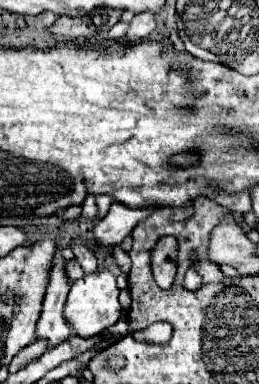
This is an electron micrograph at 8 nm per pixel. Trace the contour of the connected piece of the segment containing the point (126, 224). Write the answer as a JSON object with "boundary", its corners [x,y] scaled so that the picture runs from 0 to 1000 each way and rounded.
{"boundary":[[[436,529],[413,565],[398,576],[382,576],[359,596],[367,633],[405,638],[405,643],[459,638],[514,602],[521,581],[537,581],[591,549],[598,549],[591,539],[552,544],[552,549],[506,549],[498,539],[475,539],[467,529]]]}

